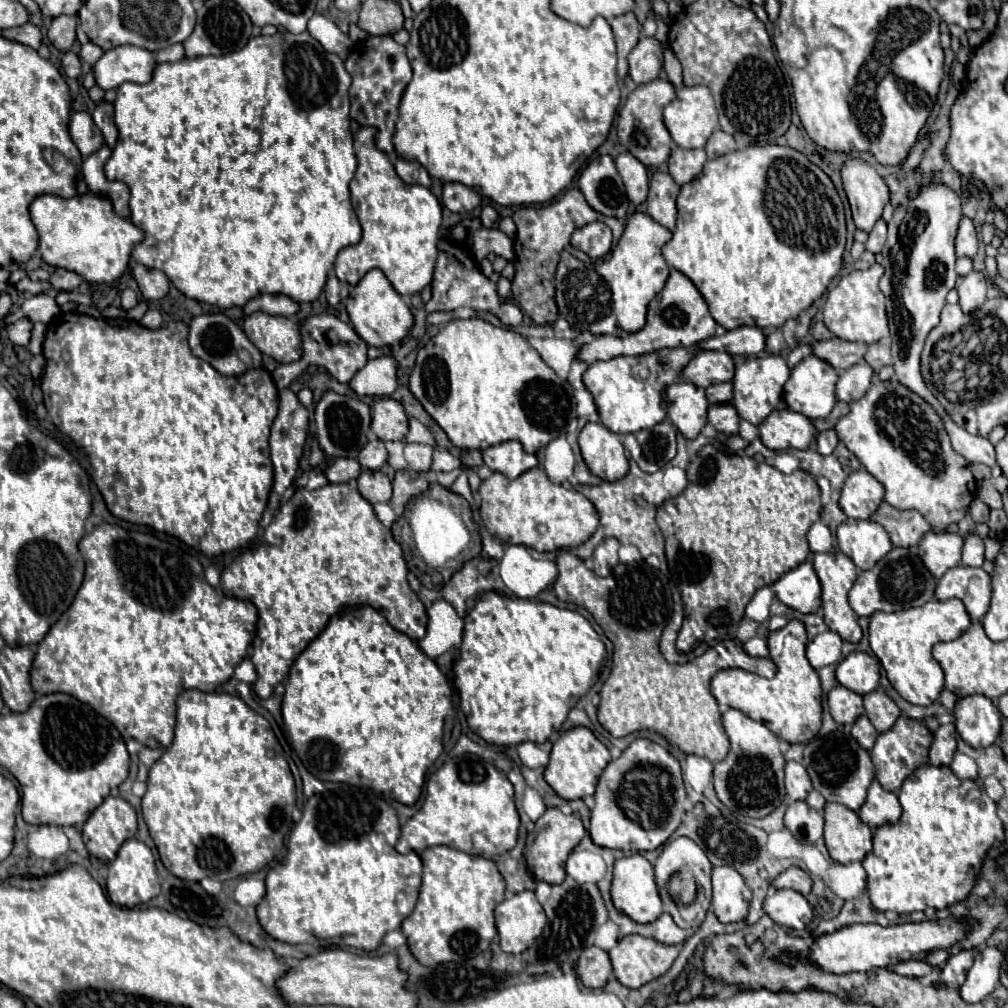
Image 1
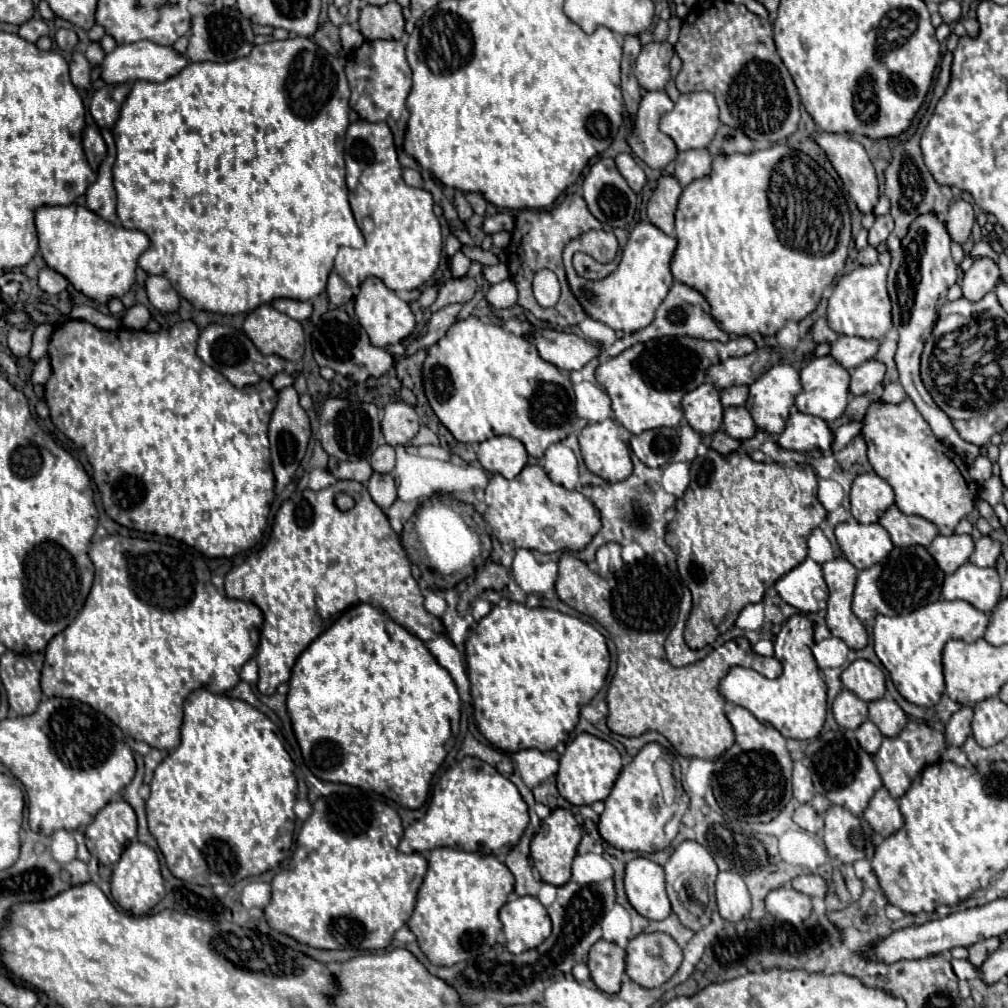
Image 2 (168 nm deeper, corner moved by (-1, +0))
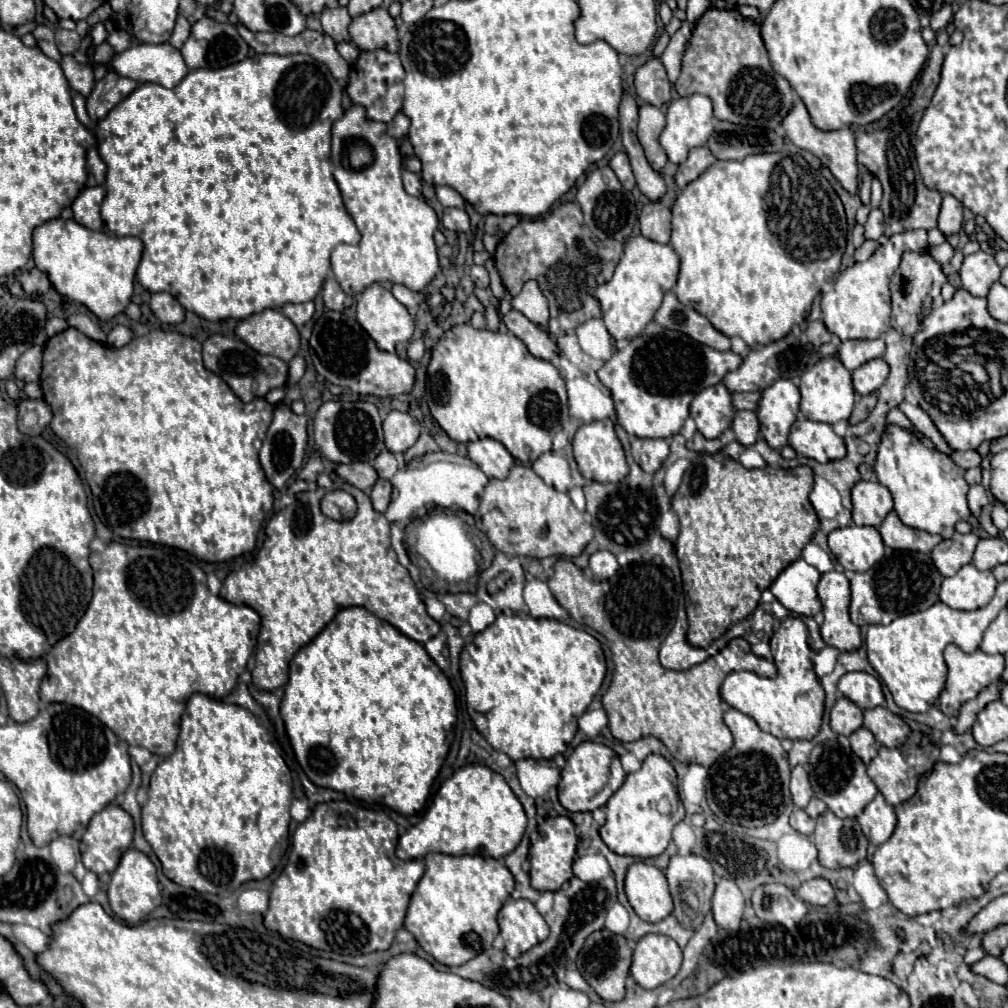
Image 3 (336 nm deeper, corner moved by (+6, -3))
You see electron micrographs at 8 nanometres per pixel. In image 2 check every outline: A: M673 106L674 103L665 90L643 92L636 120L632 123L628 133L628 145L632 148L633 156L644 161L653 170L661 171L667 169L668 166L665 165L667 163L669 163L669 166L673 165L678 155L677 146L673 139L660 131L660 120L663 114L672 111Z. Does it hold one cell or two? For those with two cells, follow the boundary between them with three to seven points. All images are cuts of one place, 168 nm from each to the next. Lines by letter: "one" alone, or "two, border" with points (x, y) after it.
A: one

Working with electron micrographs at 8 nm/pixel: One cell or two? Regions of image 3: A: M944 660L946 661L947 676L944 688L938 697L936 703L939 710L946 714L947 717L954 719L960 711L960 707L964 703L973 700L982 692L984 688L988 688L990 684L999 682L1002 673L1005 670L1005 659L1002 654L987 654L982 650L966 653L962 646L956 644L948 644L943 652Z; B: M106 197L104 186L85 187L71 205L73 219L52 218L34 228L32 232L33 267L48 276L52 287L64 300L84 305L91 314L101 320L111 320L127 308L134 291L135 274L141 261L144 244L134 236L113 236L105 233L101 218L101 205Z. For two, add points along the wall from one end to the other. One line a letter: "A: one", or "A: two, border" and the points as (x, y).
A: one
B: two, border (73, 219), (92, 229), (103, 230)

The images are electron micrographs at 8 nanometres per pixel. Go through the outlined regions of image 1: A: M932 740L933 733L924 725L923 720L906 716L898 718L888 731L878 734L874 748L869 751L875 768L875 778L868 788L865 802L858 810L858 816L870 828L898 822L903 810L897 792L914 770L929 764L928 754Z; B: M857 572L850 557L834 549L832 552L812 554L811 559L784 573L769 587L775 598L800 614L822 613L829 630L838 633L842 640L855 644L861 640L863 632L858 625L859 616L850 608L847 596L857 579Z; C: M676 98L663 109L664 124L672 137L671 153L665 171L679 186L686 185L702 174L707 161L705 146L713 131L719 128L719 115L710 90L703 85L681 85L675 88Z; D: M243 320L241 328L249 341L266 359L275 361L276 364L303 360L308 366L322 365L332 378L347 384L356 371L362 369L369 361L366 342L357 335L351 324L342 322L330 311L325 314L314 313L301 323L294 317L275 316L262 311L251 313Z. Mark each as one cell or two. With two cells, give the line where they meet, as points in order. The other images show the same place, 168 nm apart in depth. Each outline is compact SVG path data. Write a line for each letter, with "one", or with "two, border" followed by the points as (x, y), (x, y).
A: two, border (874, 778), (885, 788), (896, 794)
B: two, border (811, 558), (820, 586), (820, 612)
C: two, border (672, 143), (688, 148), (704, 148)
D: two, border (299, 323), (298, 329), (302, 348), (301, 359)

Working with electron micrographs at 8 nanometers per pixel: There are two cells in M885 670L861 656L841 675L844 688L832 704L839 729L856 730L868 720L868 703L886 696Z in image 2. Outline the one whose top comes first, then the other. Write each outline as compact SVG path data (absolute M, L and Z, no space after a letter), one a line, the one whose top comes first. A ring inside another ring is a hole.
M861 656L849 664L841 675L844 688L867 703L886 696L885 670Z
M843 688L832 704L832 711L839 729L856 730L868 720L868 703Z

